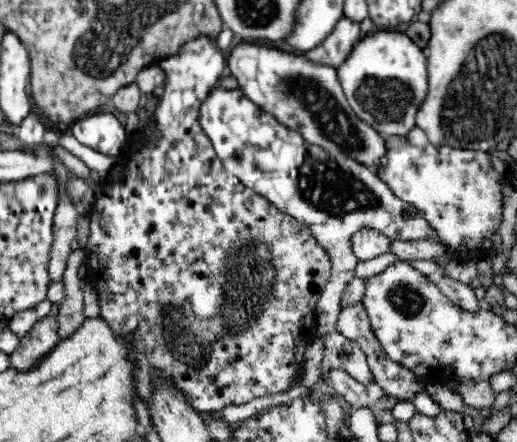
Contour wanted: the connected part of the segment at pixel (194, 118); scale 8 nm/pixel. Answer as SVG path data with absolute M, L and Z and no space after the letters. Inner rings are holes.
M207 35L201 36L201 39L191 40L190 43L187 43L182 46L179 52L176 53L174 58L168 58L163 60L159 64L160 68L163 68L163 71L166 75L165 85L158 92L159 93L159 103L157 108L155 108L155 120L159 124L159 130L161 130L161 138L155 146L151 148L141 148L137 152L127 152L125 154L125 160L129 162L119 162L119 169L122 172L122 178L119 182L119 190L123 194L117 194L117 192L101 192L101 194L96 194L96 199L93 205L95 206L95 215L91 219L90 224L90 233L87 238L87 243L85 250L87 251L87 276L89 282L93 284L95 290L97 291L97 299L100 303L100 316L109 324L109 327L113 333L115 333L116 338L119 338L121 342L124 343L124 346L127 347L127 359L131 359L132 372L131 376L133 378L133 383L135 383L136 392L138 396L144 401L145 406L147 407L148 397L151 396L151 368L161 368L162 372L165 372L166 376L170 377L170 380L173 380L174 388L178 388L179 392L183 392L186 395L186 400L189 400L190 407L194 408L197 412L213 412L214 414L220 415L221 410L229 404L247 404L251 402L253 398L259 398L259 396L271 396L271 394L277 394L277 392L285 392L289 390L289 386L299 380L303 374L303 363L305 362L304 354L307 352L307 346L309 342L317 337L317 324L316 324L316 304L319 300L319 297L322 295L323 289L326 287L326 284L330 281L330 272L332 269L332 264L330 261L330 255L326 251L325 246L320 245L318 240L314 237L313 233L310 232L310 228L307 228L306 224L300 223L295 217L289 216L284 212L278 210L278 208L269 202L264 196L261 196L255 193L253 190L245 187L237 178L229 175L225 170L221 159L217 156L214 146L211 144L211 141L207 138L206 132L203 132L202 129L202 106L203 100L209 98L210 93L213 92L217 87L221 87L221 80L223 80L225 74L227 73L227 56L224 55L224 52L221 51L221 48L217 45L216 40L209 40Z

